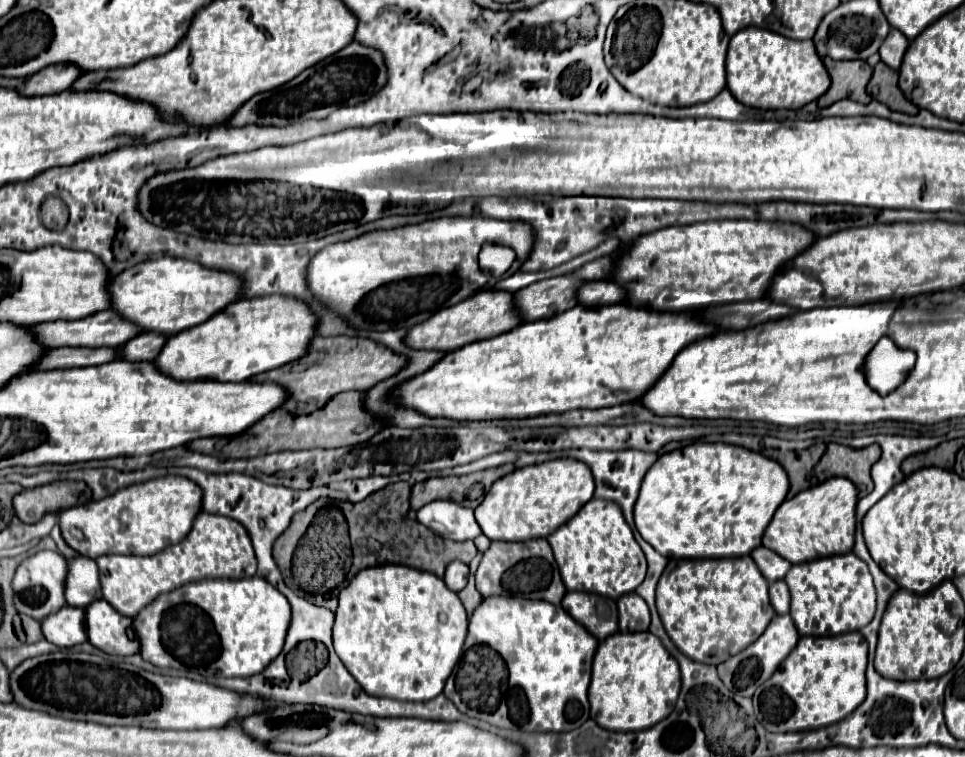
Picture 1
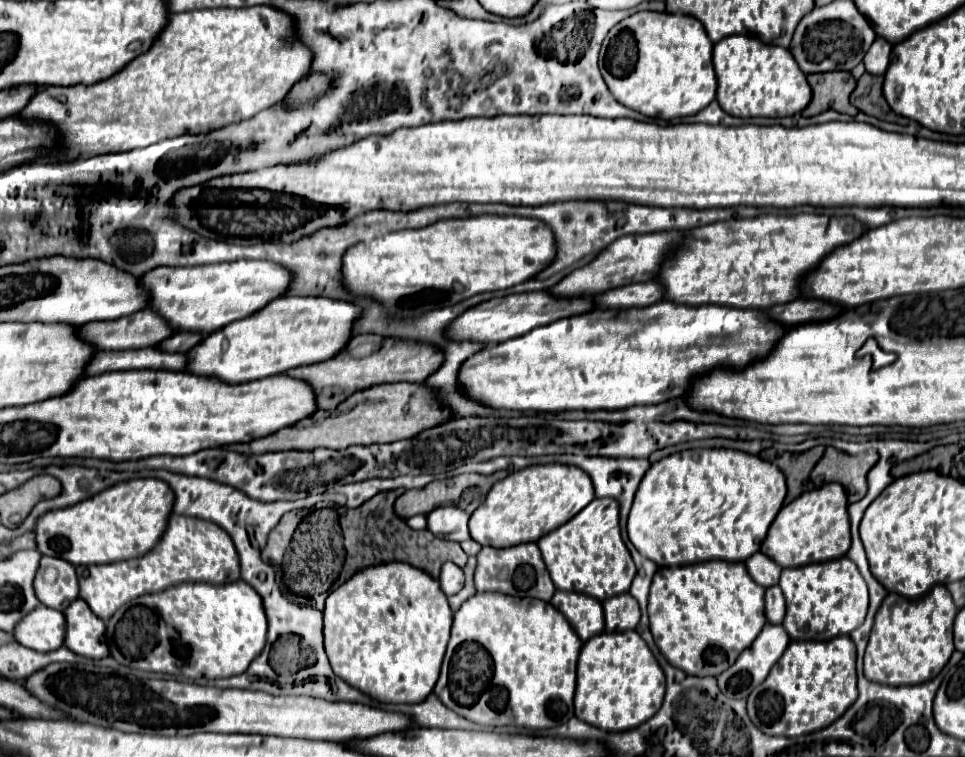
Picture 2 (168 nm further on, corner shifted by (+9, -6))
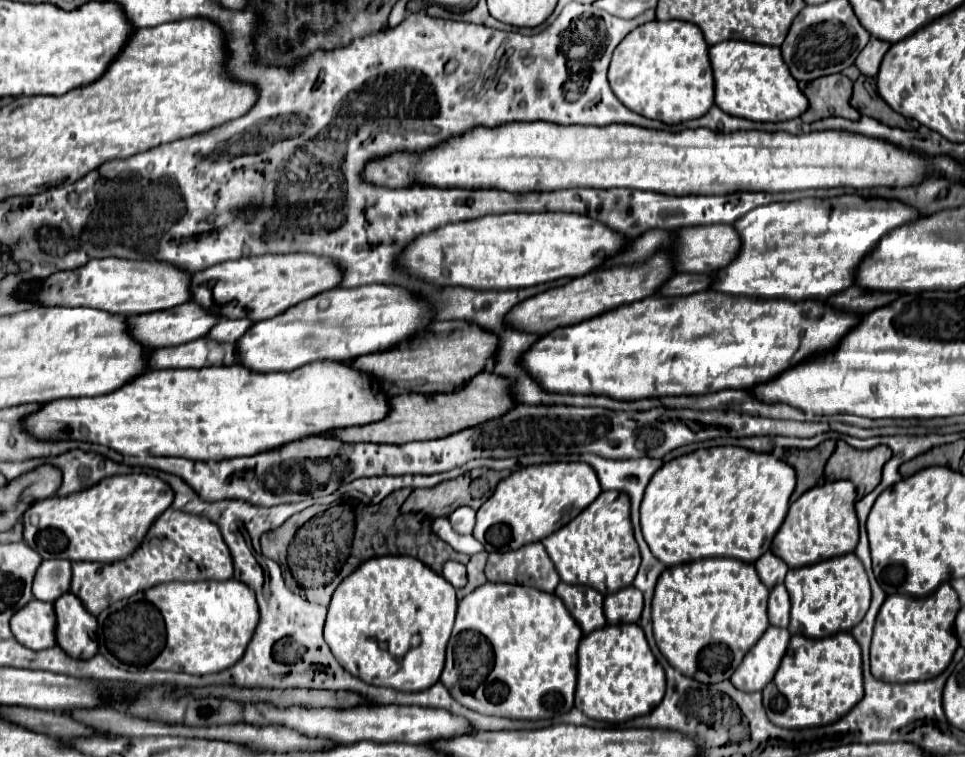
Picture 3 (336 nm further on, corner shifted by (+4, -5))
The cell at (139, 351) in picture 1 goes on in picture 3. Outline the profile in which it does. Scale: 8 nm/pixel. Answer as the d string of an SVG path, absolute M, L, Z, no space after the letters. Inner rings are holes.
M219 319L219 323L205 337L217 343L235 343L235 339L239 339L239 335L247 331L247 327L251 327L249 319L237 319L237 321Z

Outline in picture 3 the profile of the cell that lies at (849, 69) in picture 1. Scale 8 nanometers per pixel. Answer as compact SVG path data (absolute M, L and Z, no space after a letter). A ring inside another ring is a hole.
M827 75L823 79L815 79L811 83L799 83L801 91L809 99L809 109L801 115L805 123L839 115L847 119L859 119L859 111L849 105L853 81L845 75Z

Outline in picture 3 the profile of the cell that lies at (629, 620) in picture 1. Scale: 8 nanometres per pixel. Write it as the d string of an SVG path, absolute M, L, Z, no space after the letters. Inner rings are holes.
M635 587L621 589L605 597L607 623L637 623L643 611L643 593Z

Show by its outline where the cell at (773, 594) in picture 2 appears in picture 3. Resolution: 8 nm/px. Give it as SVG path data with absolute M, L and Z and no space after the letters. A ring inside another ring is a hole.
M775 585L769 595L769 623L775 627L789 625L789 593L785 585Z

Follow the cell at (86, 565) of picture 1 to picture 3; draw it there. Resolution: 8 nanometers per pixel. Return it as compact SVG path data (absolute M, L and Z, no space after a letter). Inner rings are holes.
M49 559L39 565L39 571L33 581L35 599L55 603L59 595L69 593L69 589L71 589L71 561Z

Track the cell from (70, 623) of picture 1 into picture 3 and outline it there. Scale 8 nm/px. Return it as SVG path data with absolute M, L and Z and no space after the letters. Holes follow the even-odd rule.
M33 599L19 613L11 617L13 637L33 651L41 651L57 645L55 637L57 617L51 603Z

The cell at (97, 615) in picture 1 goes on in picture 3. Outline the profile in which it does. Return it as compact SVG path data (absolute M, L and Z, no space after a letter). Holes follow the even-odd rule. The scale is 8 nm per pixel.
M67 593L53 605L57 613L57 645L67 655L75 655L75 659L91 659L97 655L97 619L83 607L79 597Z

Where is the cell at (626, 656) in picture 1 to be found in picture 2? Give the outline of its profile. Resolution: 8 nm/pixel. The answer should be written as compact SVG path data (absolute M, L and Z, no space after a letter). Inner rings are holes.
M636 630L602 632L584 642L578 658L576 716L602 730L630 730L652 718L664 700L664 672Z

